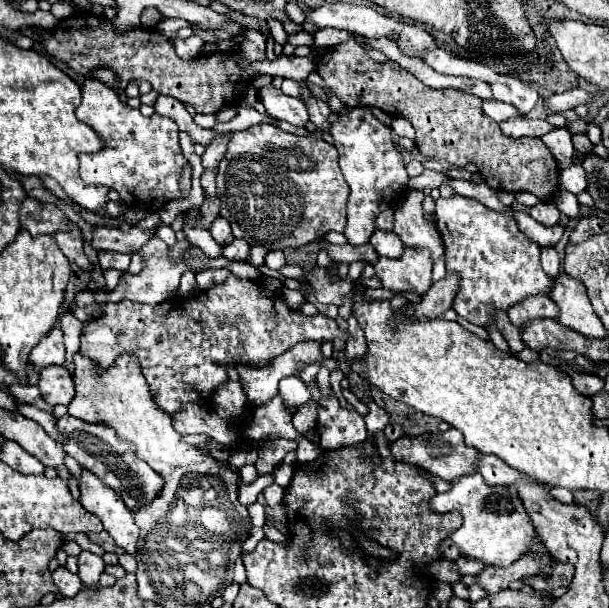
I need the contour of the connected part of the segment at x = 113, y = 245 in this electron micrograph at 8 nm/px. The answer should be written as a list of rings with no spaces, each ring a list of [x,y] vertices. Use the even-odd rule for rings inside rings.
[[[160,221],[154,229],[142,231],[140,227],[130,227],[130,231],[122,231],[120,227],[92,227],[90,245],[98,251],[116,251],[116,253],[136,253],[142,245],[146,245],[154,235],[156,229],[162,227]]]

